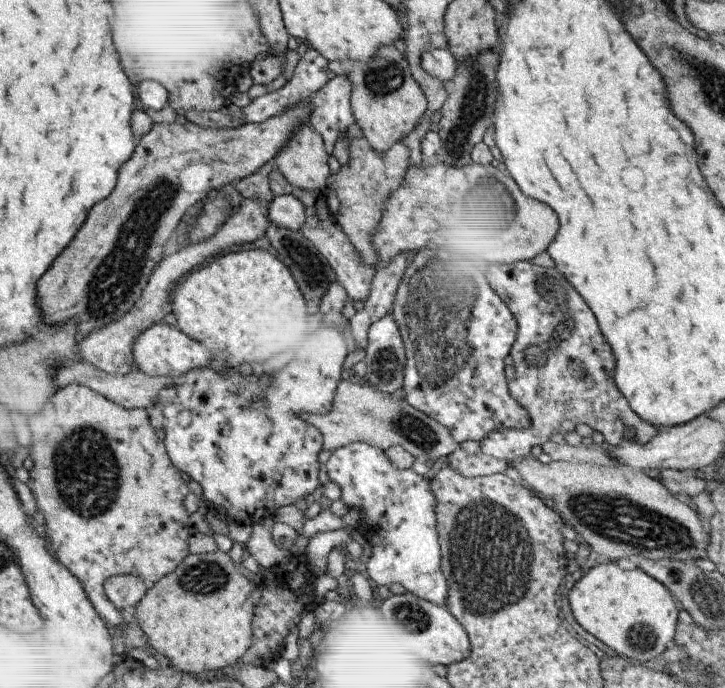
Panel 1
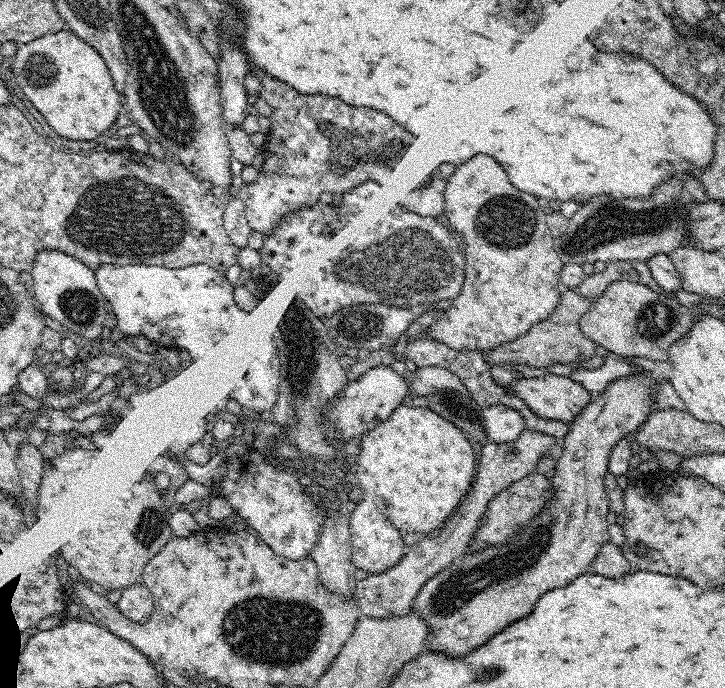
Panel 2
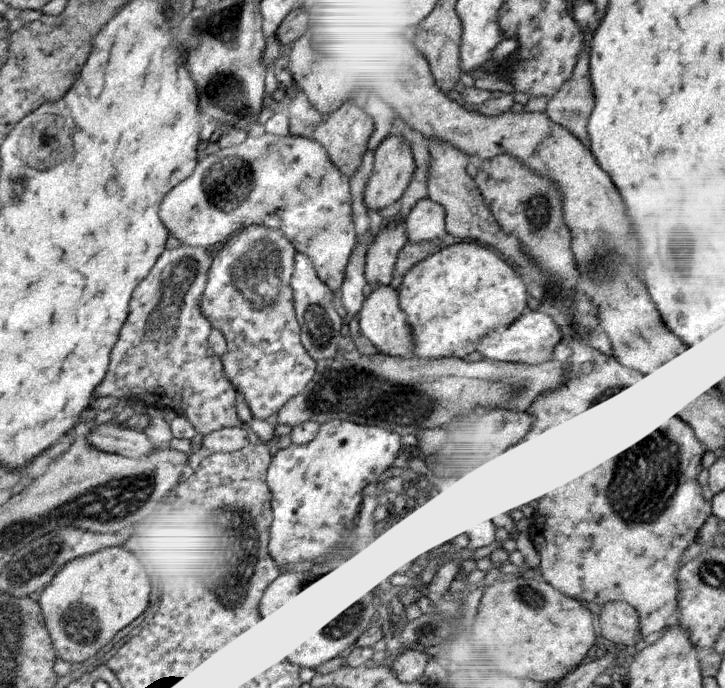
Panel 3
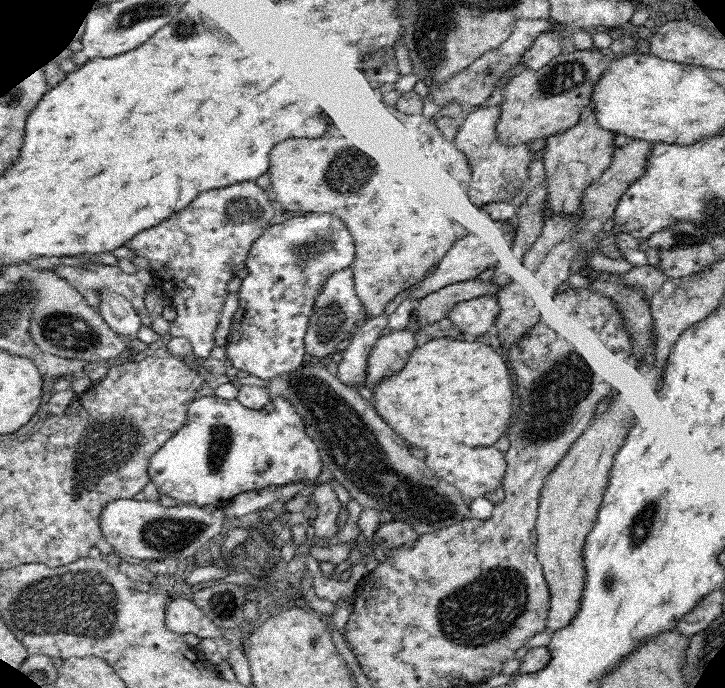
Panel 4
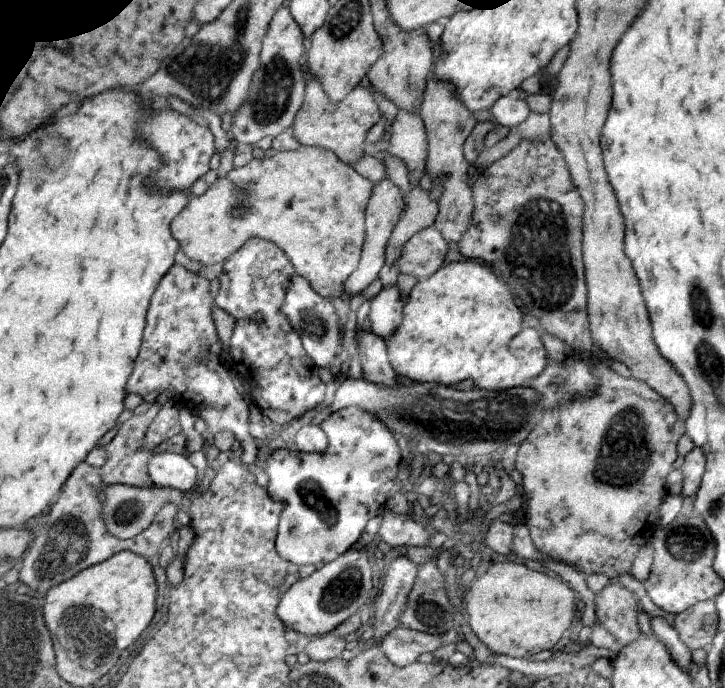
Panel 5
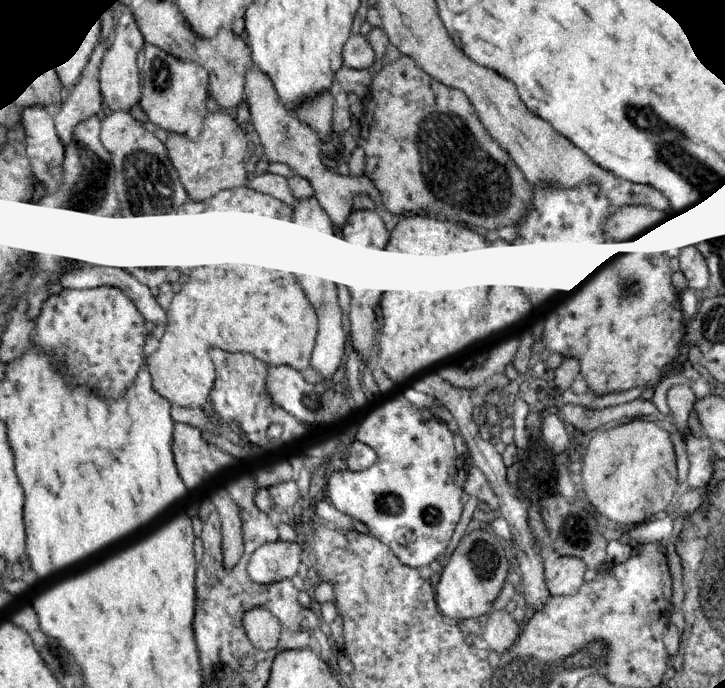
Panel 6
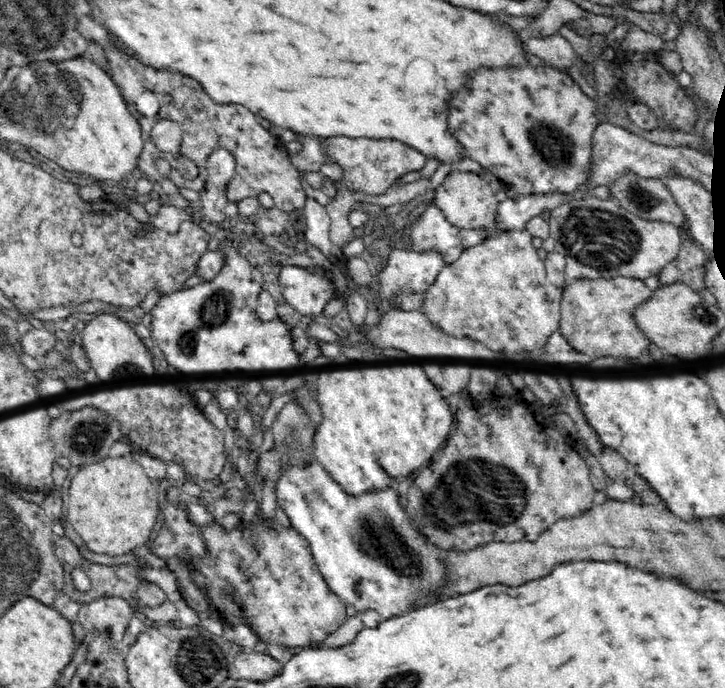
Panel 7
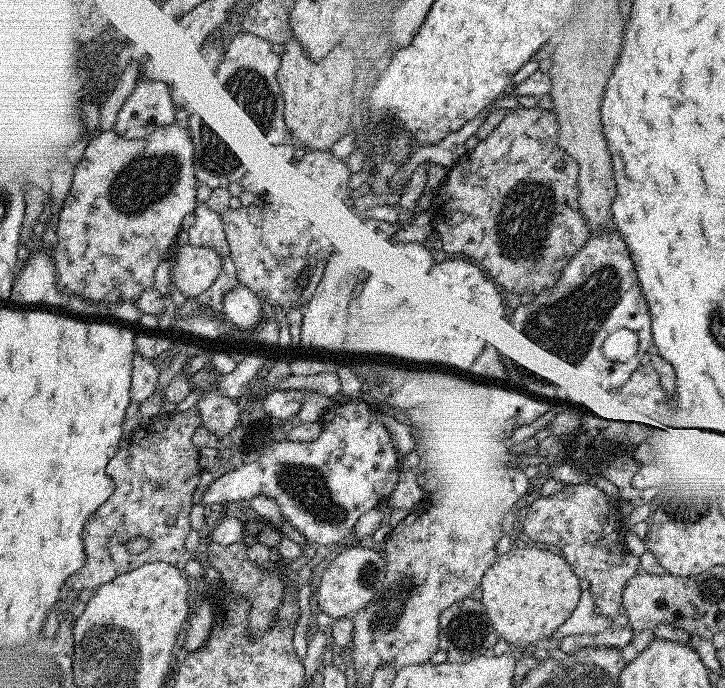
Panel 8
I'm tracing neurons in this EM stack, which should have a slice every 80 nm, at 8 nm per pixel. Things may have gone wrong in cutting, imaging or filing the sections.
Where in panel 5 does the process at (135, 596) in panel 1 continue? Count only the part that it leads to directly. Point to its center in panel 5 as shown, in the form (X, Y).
(616, 609)

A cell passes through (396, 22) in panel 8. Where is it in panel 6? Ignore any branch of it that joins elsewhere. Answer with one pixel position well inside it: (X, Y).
(284, 138)

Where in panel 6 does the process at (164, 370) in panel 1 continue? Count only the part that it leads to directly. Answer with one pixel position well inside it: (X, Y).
(442, 313)

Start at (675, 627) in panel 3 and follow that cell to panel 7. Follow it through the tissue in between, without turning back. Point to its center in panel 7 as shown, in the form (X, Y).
(26, 648)

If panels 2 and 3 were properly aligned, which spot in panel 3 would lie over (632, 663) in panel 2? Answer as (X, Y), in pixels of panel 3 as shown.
(676, 92)

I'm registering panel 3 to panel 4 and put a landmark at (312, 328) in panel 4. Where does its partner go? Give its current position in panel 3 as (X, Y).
(303, 331)

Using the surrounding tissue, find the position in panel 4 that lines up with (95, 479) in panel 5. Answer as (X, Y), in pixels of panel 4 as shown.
(63, 282)

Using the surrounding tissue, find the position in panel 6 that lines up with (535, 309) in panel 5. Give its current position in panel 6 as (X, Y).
(492, 217)

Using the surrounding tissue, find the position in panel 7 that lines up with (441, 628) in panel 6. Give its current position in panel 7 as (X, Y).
(83, 301)

